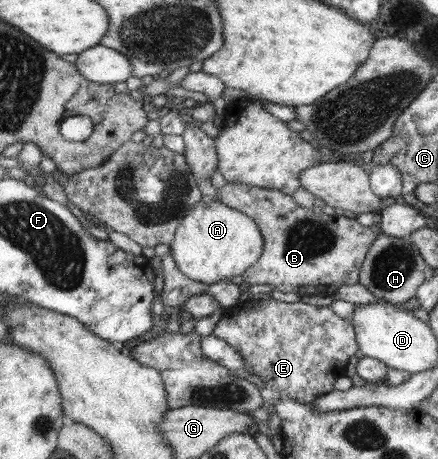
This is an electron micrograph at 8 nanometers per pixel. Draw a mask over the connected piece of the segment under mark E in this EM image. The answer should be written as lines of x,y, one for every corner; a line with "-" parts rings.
274,298
238,302
220,318
213,334
242,356
245,370
251,374
270,404
277,401
277,393
285,393
300,403
312,403
321,395
335,390
335,380
346,376
346,363
358,353
355,326
350,319
338,316
330,306
314,306
304,302
282,302

